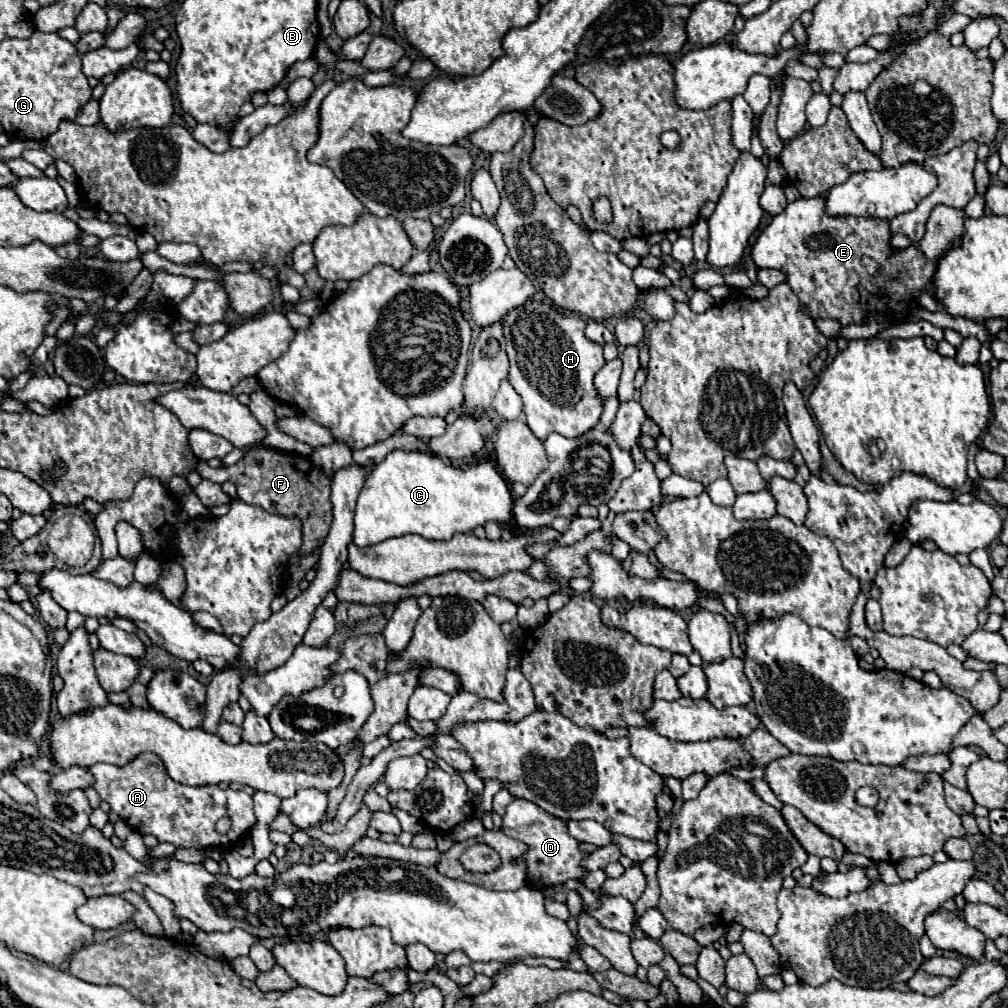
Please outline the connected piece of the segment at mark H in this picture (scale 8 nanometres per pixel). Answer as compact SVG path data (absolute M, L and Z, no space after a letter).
M527 301L525 305L509 311L503 317L501 325L503 325L503 339L505 339L509 363L511 363L509 383L523 399L523 413L535 437L543 441L551 431L565 437L579 437L587 433L591 427L595 427L599 423L605 403L599 391L595 389L593 377L605 365L605 359L603 359L603 345L587 339L585 319L577 313L561 313L547 301Z

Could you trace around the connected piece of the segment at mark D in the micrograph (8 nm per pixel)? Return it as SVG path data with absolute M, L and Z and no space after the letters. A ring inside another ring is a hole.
M515 799L507 813L503 815L501 831L517 841L523 841L527 845L527 853L523 855L527 865L527 881L535 889L563 885L569 879L581 881L589 871L581 865L589 853L581 851L581 843L569 835L567 821L543 811L539 805L527 801L527 799Z

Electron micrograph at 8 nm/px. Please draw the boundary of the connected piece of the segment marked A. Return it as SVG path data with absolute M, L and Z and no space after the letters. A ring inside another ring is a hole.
M149 753L137 757L125 767L95 763L89 767L89 771L95 775L95 791L111 805L111 811L115 811L133 831L141 835L151 833L161 843L169 841L177 847L199 849L221 845L221 849L229 849L241 837L245 837L249 827L255 823L253 799L245 791L221 789L219 785L181 785L173 781L165 773L161 761ZM225 815L229 815L233 821L233 837L223 837L215 831L215 823Z

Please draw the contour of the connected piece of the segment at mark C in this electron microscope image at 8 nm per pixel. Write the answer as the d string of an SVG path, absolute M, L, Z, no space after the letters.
M399 449L391 451L365 479L355 507L353 543L367 547L411 533L445 541L455 533L471 533L487 521L507 525L511 519L513 493L489 461L455 467L435 455Z

